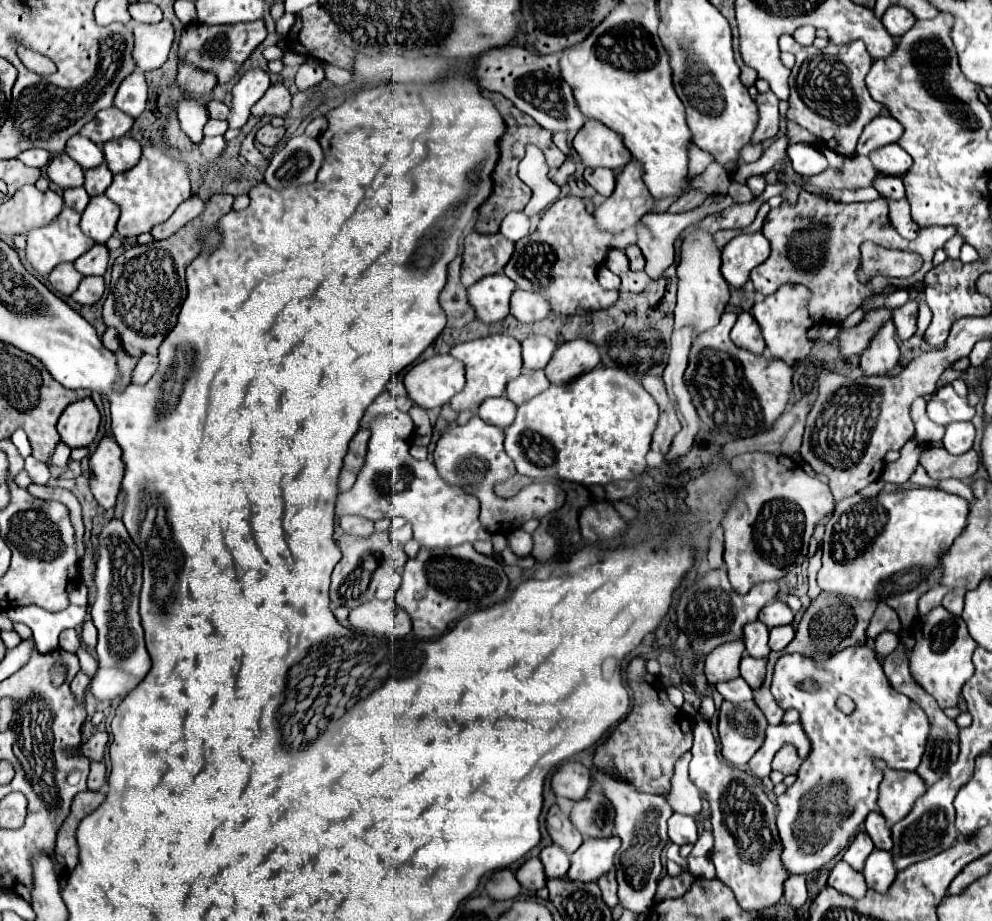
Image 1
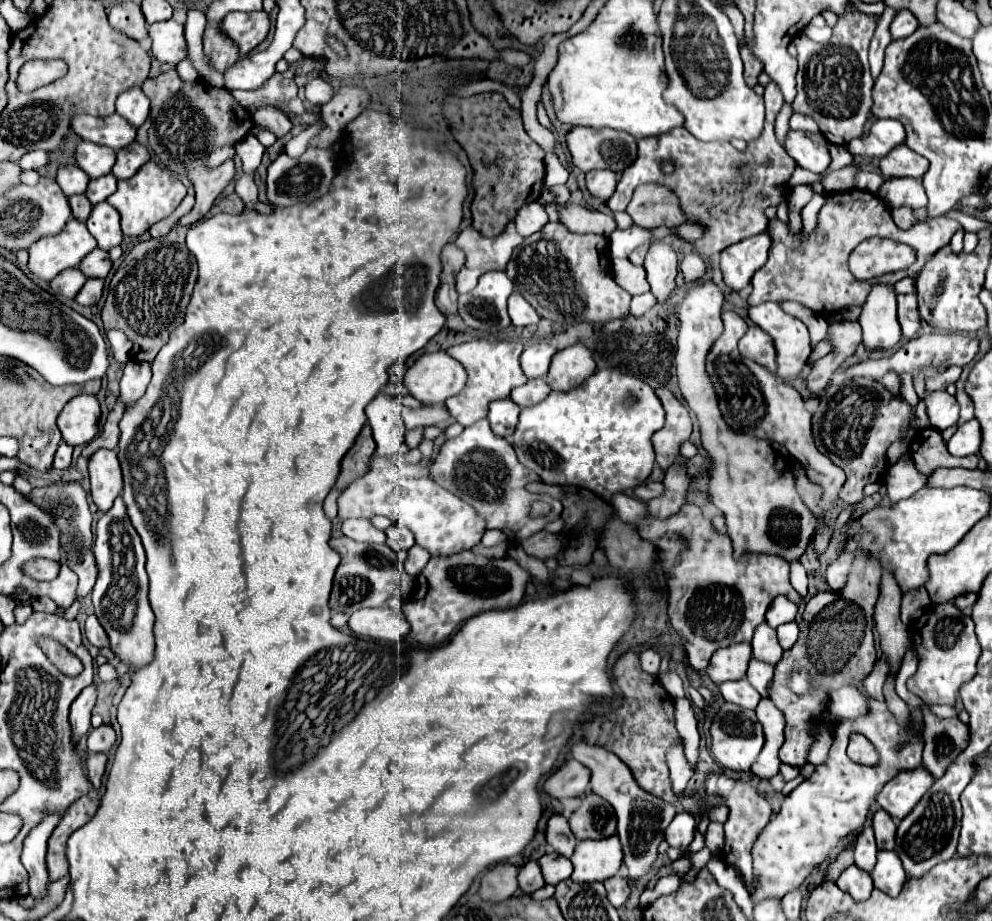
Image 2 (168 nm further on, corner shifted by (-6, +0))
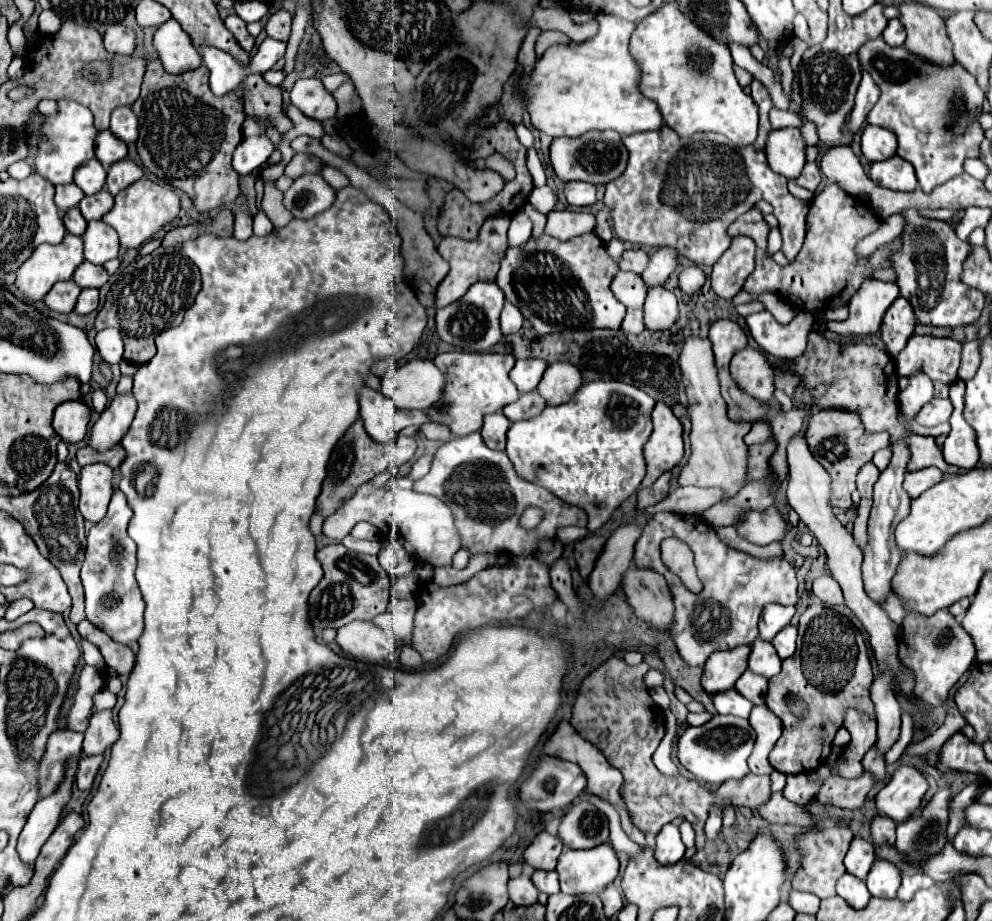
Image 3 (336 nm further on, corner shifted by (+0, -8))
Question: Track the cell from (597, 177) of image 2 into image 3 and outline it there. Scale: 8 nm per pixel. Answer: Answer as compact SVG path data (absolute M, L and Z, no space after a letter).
M568 182L564 186L564 194L570 206L592 206L596 202L596 186L588 184L588 182Z

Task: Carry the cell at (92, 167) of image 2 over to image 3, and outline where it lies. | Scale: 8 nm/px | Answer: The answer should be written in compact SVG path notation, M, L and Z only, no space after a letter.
M92 158L88 160L84 166L80 166L74 174L74 184L78 188L82 188L82 192L86 196L92 196L92 194L98 194L100 188L104 188L104 182L106 182L106 170L102 168L102 164Z

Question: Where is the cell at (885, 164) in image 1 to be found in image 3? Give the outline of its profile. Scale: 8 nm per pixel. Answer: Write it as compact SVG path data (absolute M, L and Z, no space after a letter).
M892 156L888 160L874 162L870 168L870 178L878 186L900 190L900 192L914 192L918 186L914 166L900 156Z

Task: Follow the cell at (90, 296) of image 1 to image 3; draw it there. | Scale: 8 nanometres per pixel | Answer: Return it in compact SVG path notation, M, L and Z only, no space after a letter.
M96 288L82 290L82 294L78 296L74 312L78 312L78 314L90 314L90 312L94 312L98 308L98 302L100 302L100 298L98 298L98 290Z

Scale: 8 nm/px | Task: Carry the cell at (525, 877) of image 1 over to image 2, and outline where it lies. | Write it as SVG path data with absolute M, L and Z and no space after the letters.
M526 862L522 866L522 870L518 872L518 886L526 892L526 894L532 894L536 892L538 888L542 888L546 882L544 882L544 876L542 876L542 870L538 866L538 862Z

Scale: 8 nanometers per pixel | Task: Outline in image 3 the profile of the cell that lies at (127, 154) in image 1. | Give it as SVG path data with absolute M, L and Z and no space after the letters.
M124 158L116 164L110 166L108 170L108 178L106 178L106 188L112 196L116 196L120 190L124 190L126 186L134 184L136 180L140 180L144 176L142 168L136 166L130 158Z

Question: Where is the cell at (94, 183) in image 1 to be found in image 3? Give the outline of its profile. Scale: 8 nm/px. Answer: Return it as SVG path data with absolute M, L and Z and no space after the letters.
M100 190L94 196L84 196L82 202L78 204L82 216L90 222L90 220L100 220L104 214L108 214L114 206L114 198L112 194L108 194L108 190Z

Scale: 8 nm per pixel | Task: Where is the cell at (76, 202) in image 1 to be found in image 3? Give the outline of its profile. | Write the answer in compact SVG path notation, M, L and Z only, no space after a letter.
M72 208L72 210L68 210L68 212L64 214L64 226L66 226L66 230L68 230L70 234L82 236L84 230L86 230L86 226L88 226L88 222L84 220L84 216L80 214L78 208Z

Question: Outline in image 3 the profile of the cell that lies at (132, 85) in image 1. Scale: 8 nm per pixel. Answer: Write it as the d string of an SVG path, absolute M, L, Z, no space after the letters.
M120 106L112 112L112 120L110 120L110 128L108 128L116 138L120 138L122 142L130 144L138 140L138 118L132 112L130 106Z

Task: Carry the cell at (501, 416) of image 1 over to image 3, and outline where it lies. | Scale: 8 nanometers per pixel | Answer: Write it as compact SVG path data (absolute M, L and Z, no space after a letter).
M502 412L484 416L484 426L480 430L480 434L484 438L484 444L490 450L504 450L508 428L510 428L510 420Z

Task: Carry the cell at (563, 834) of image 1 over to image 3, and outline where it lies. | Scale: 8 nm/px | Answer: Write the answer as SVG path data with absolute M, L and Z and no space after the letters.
M540 832L524 850L524 862L530 864L534 870L554 870L562 848L564 846L558 836Z

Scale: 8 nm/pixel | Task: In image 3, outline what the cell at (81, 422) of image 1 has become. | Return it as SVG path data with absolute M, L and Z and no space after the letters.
M74 400L74 402L62 402L54 410L52 428L64 442L76 444L86 436L88 422L90 422L90 408L84 402Z

